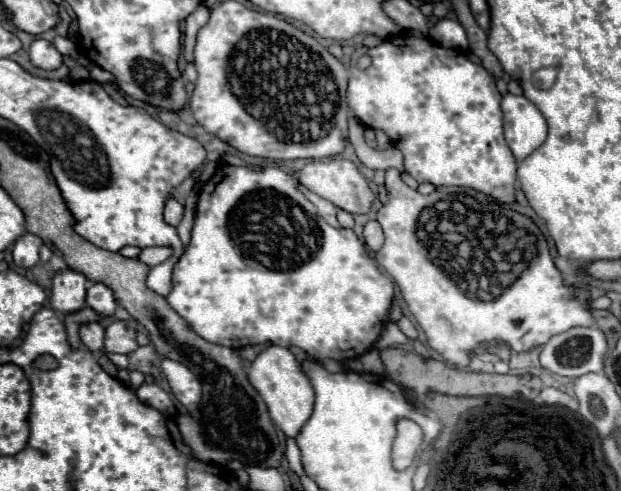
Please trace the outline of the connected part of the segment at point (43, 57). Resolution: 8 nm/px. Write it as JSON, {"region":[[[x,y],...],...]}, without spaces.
{"region":[[[38,39],[30,47],[30,61],[34,67],[40,67],[44,71],[52,71],[62,65],[62,55],[54,49],[52,43]]]}

